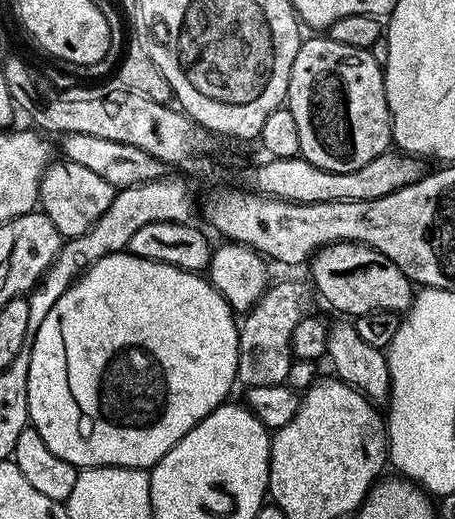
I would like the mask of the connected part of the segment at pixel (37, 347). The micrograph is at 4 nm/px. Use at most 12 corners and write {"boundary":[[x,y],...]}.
{"boundary":[[113,252],[29,345],[56,458],[149,470],[237,376],[205,275]]}

